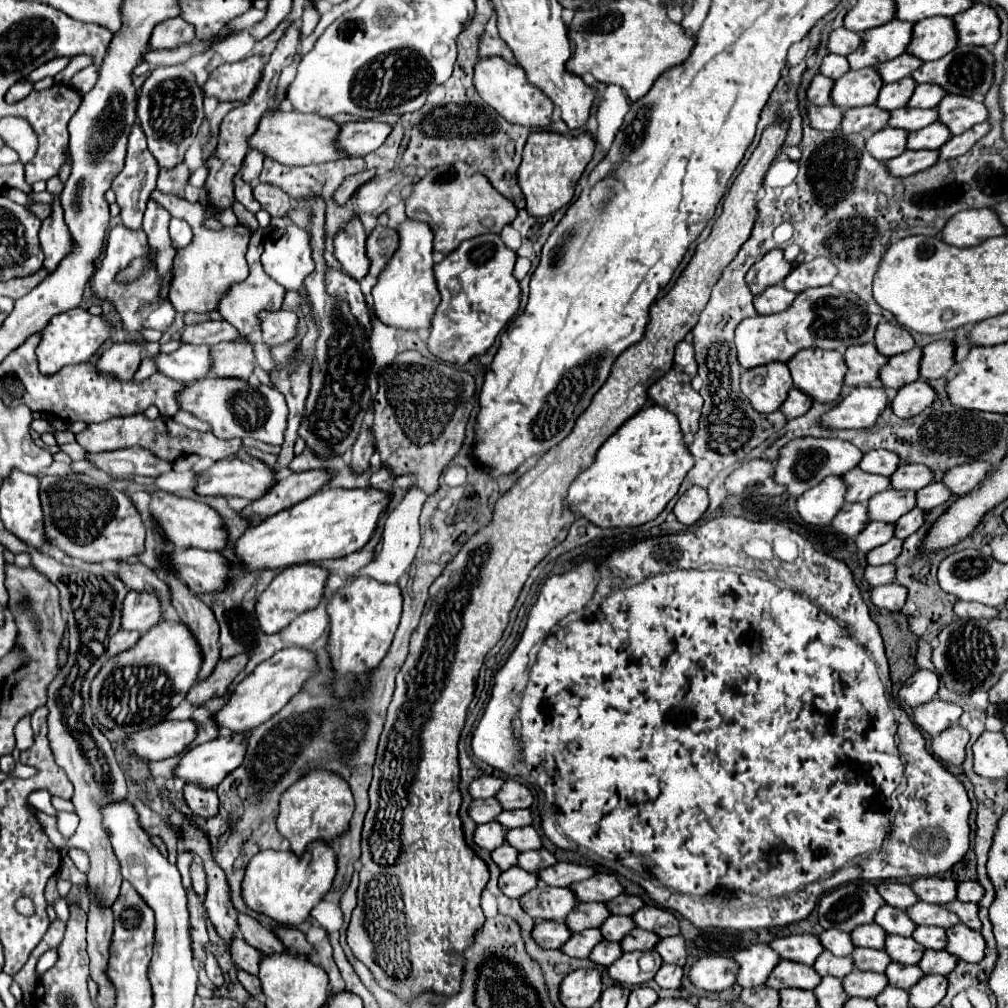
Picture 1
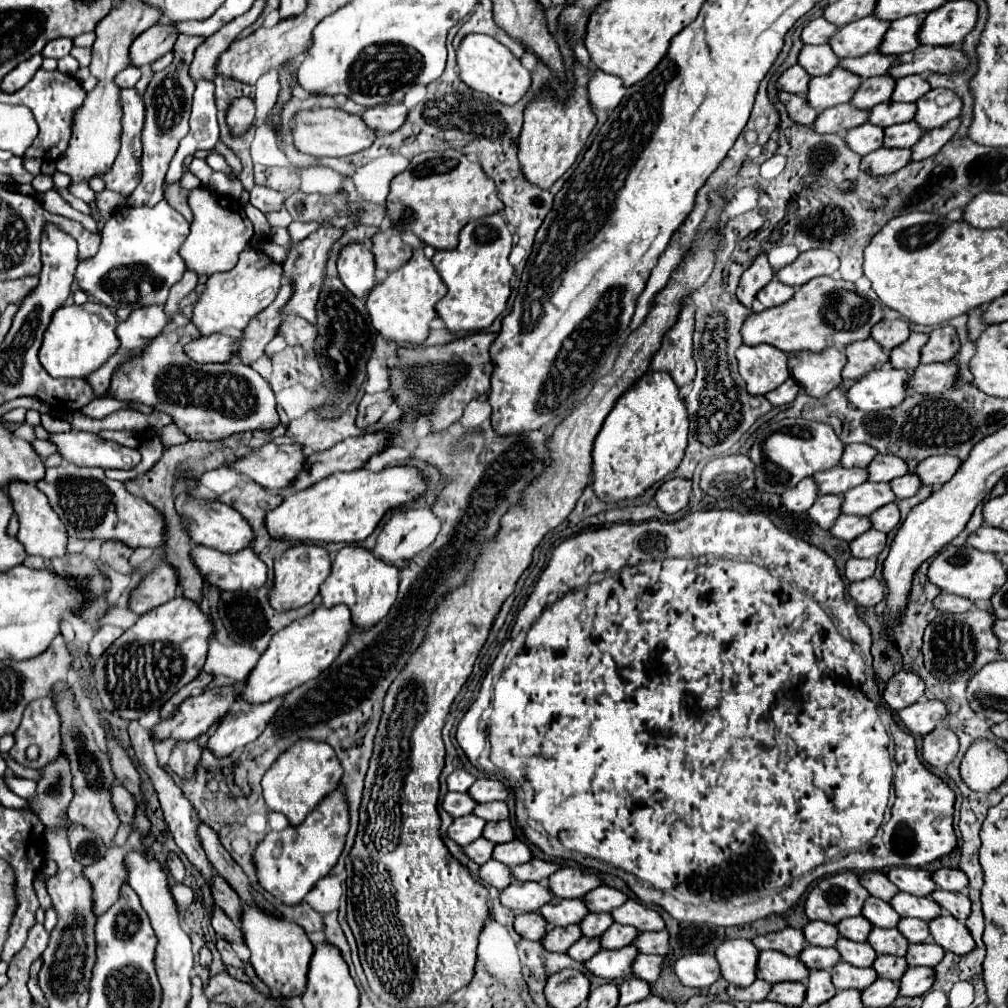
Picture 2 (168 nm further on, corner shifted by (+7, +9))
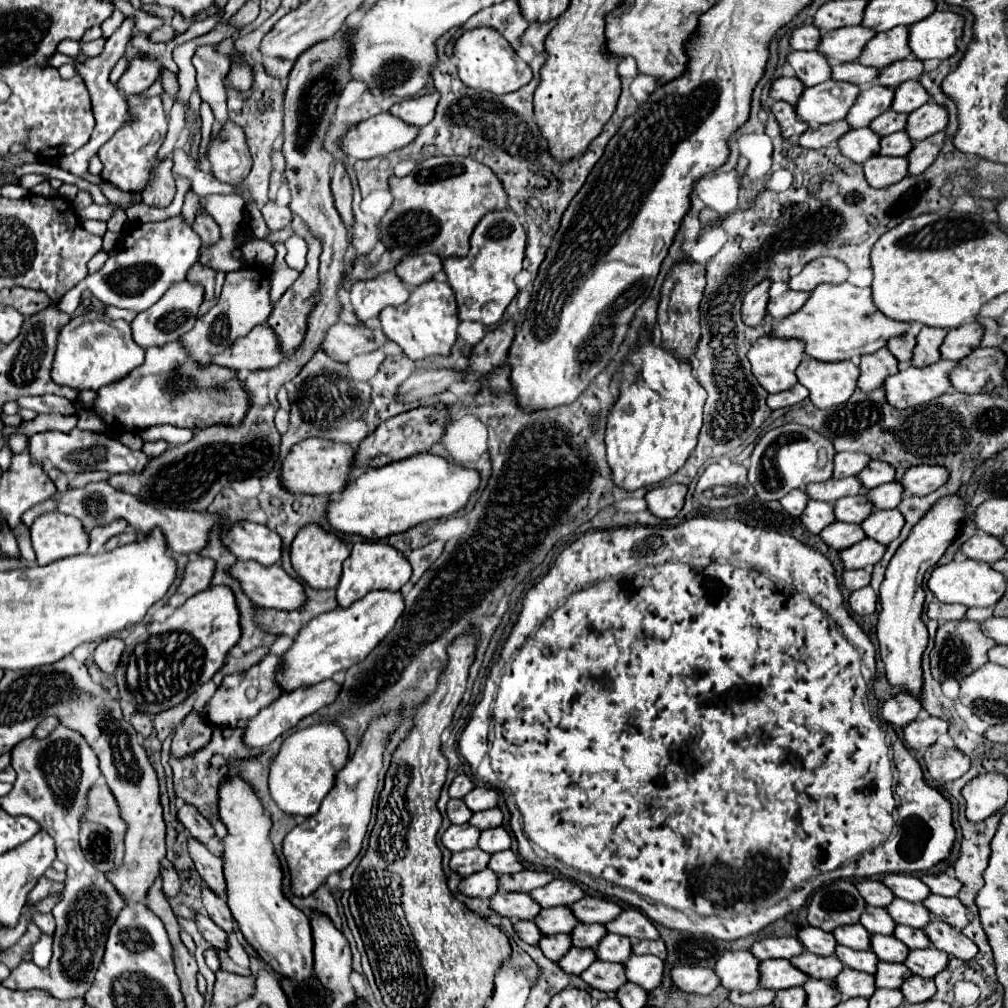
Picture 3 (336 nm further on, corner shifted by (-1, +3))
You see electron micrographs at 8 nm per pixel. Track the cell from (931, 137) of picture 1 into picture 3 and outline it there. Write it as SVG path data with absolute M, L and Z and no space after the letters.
M905 130L881 138L881 154L885 156L907 156L913 150L913 142Z

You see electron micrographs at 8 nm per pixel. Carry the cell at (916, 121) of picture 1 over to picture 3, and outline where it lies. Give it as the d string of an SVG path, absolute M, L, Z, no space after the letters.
M887 110L887 112L883 112L881 116L877 116L869 128L871 128L873 132L877 132L879 136L889 136L889 134L893 134L893 132L905 130L907 118L909 118L909 114L899 114L899 112Z

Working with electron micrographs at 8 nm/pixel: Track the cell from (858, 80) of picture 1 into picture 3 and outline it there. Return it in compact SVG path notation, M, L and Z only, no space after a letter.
M827 80L817 88L807 88L797 102L797 114L811 126L829 124L847 116L859 96L859 86L851 82Z

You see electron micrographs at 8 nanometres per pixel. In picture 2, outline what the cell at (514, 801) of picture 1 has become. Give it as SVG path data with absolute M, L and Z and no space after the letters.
M479 778L473 782L469 788L469 796L475 802L493 802L493 800L505 800L507 798L507 788L493 778Z

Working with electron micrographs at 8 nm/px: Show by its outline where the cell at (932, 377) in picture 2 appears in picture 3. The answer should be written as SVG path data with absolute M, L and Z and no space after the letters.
M975 348L951 370L949 380L957 392L987 392L1003 384L1007 356L999 348Z

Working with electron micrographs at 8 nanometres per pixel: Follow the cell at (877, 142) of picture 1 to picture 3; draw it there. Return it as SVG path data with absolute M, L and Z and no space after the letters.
M857 128L847 132L841 140L839 140L841 152L853 160L853 162L867 162L869 158L877 156L881 150L881 138L871 130L871 128Z

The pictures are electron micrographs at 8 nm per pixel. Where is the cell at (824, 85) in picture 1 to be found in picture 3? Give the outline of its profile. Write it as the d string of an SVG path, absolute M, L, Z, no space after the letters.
M777 78L771 86L771 98L795 104L801 98L803 90L805 90L805 86L797 78Z

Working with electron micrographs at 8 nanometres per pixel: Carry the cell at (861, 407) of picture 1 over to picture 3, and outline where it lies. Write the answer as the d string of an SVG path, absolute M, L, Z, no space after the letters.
M939 360L925 368L905 368L885 380L885 400L893 408L911 408L925 404L943 394L949 384L949 370L955 366L951 360Z

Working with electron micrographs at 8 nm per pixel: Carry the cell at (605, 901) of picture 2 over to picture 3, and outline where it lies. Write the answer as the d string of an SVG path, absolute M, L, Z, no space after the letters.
M585 896L577 904L571 904L575 916L579 922L585 924L607 924L609 920L617 918L621 914L621 906L599 896Z

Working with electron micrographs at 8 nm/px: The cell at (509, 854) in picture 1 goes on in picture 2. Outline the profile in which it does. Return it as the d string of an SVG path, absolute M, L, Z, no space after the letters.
M477 838L475 842L467 844L467 846L463 848L463 852L465 852L465 856L469 856L473 862L485 864L487 860L491 860L493 846L495 846L495 844L489 842L489 840L485 840L485 838Z

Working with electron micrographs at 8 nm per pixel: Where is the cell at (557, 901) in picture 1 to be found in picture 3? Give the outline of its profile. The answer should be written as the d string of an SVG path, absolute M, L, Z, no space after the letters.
M497 892L491 898L491 908L501 916L509 916L513 920L535 920L535 916L541 912L537 900L525 892Z

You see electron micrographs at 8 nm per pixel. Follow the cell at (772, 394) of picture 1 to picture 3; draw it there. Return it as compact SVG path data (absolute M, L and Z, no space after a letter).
M763 336L755 340L747 358L753 366L753 376L769 394L789 390L797 384L795 368L803 358L803 344L797 340L777 340Z

